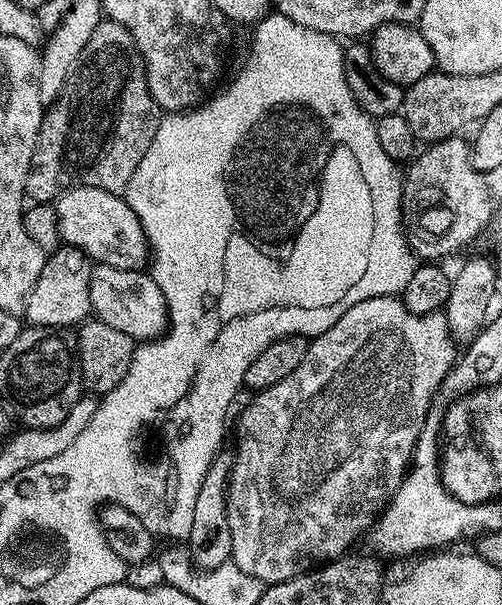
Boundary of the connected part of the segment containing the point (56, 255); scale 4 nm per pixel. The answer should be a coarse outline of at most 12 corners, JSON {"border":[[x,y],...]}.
{"border":[[60,246],[25,302],[31,327],[90,318],[87,256]]}

